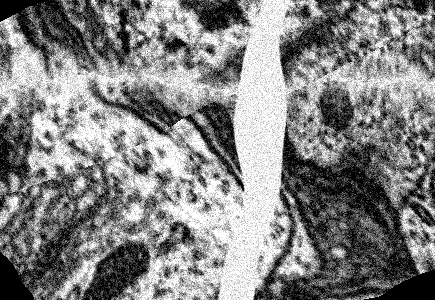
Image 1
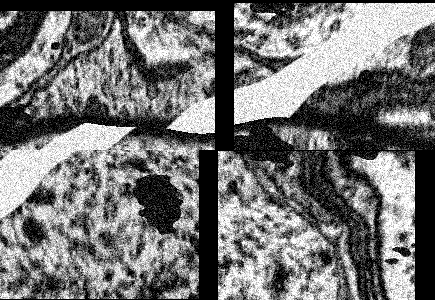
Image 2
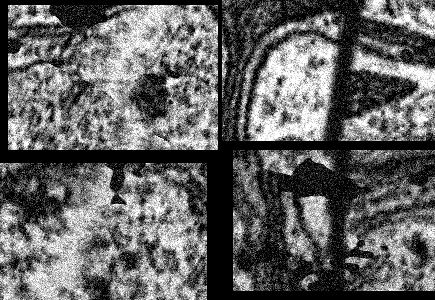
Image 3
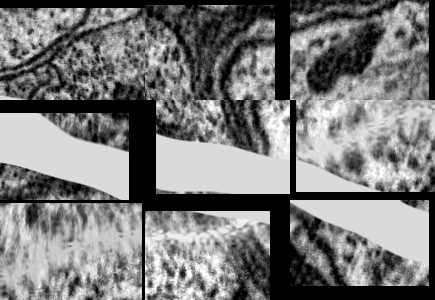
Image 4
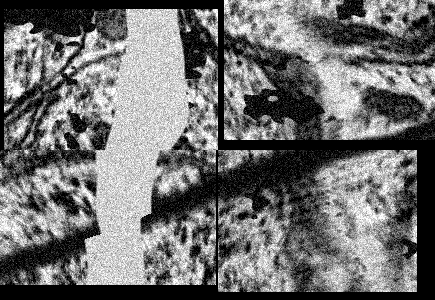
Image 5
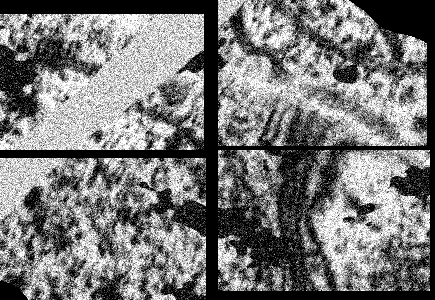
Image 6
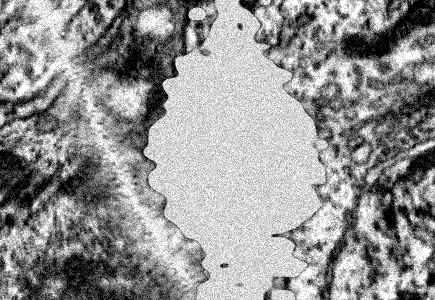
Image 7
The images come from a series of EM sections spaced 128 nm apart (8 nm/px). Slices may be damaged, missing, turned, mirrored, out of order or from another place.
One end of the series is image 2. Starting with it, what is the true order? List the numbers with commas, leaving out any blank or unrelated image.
2, 6, 5, 4, 3, 1, 7

